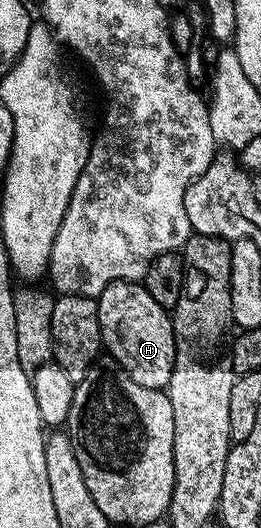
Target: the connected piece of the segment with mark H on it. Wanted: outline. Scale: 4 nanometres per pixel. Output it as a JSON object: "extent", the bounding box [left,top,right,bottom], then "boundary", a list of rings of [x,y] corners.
{"extent":[96,281,174,389],"boundary":[[[115,281],[101,291],[96,302],[98,323],[103,348],[113,362],[124,368],[142,387],[164,389],[174,367],[174,333],[171,314],[160,304],[154,303],[154,295],[135,281]]]}

